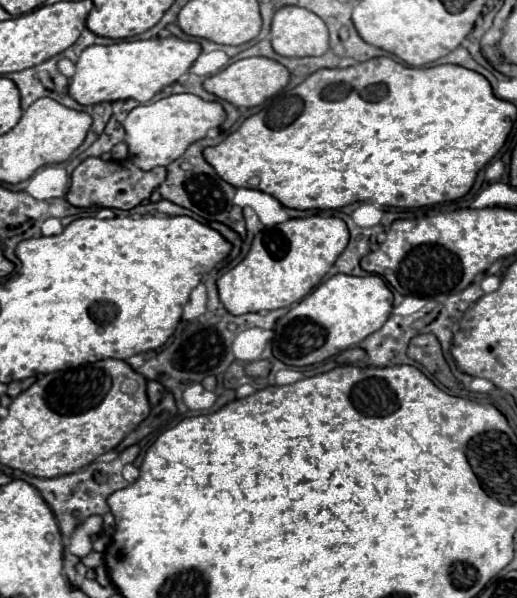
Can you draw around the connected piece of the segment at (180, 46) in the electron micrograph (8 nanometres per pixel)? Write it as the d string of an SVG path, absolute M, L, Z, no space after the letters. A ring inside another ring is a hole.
M176 37L148 39L148 41L118 40L111 45L92 45L82 51L76 73L70 79L68 95L80 105L96 105L104 101L136 99L150 101L164 87L176 83L200 55L200 45Z

